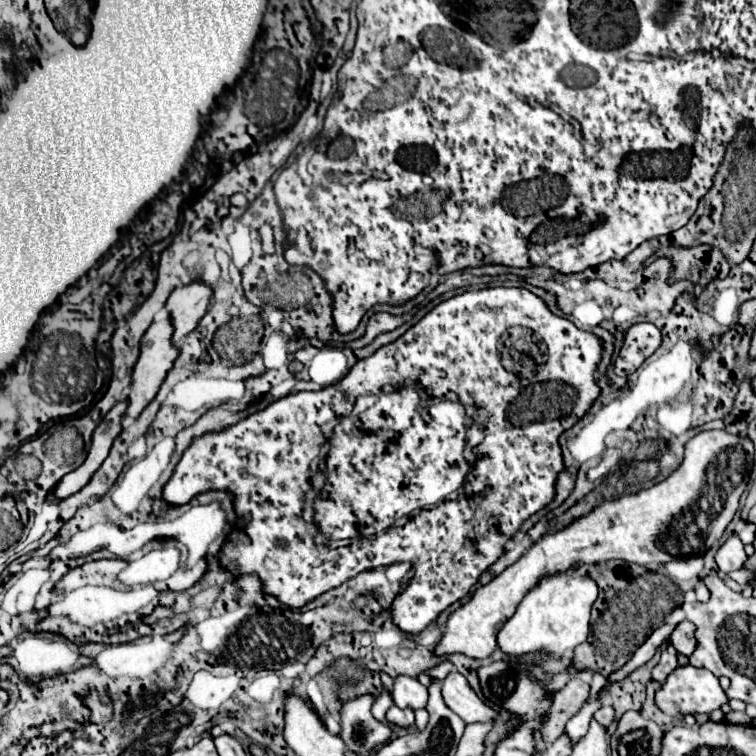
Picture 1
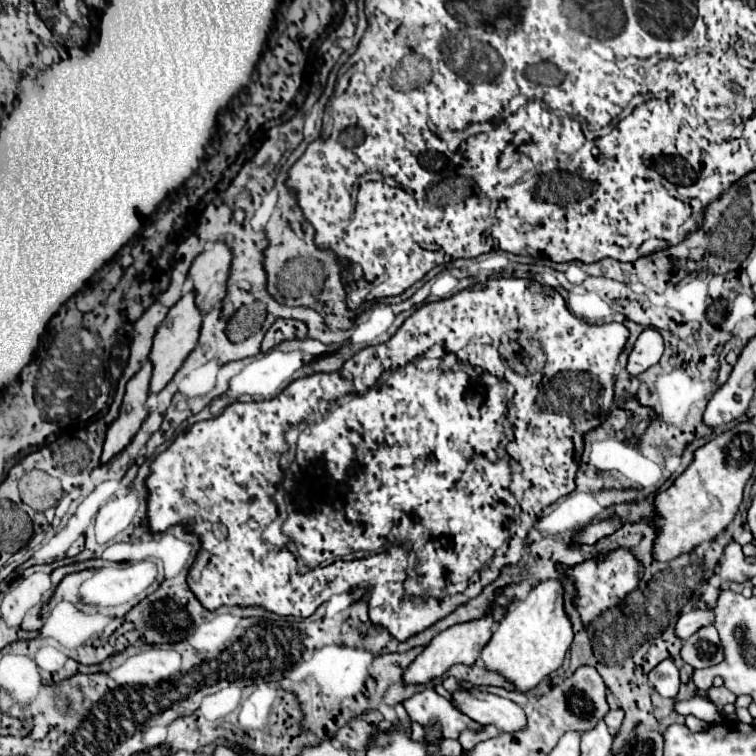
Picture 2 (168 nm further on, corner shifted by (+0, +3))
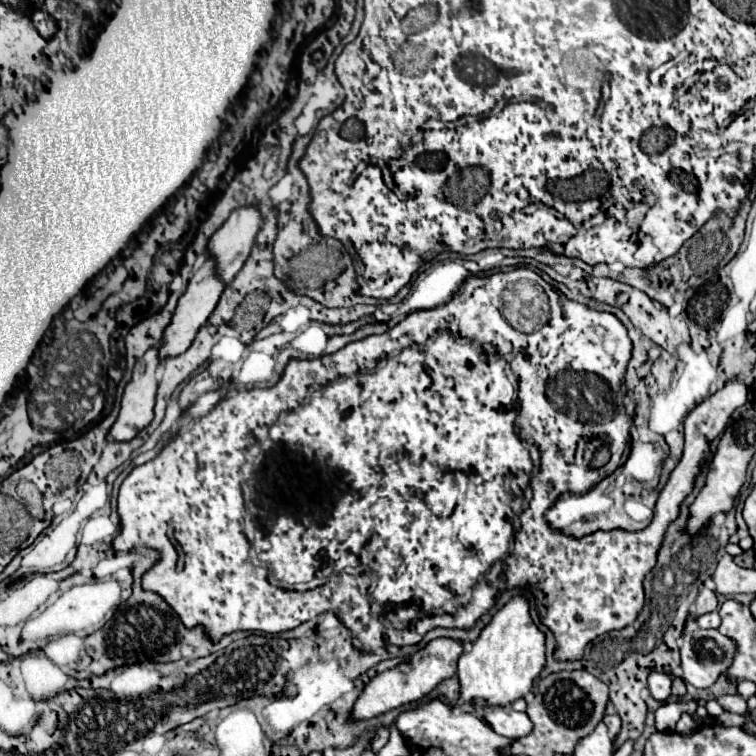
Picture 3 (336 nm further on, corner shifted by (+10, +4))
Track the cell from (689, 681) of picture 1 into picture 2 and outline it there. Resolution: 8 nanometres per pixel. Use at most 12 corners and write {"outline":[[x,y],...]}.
{"outline":[[711,687],[699,691],[707,695],[715,705],[723,707],[735,703],[735,695],[727,687]]}

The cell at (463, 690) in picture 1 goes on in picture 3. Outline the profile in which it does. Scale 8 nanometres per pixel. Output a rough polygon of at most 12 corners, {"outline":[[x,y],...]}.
{"outline":[[473,700],[483,720],[505,738],[531,732],[525,712]]}

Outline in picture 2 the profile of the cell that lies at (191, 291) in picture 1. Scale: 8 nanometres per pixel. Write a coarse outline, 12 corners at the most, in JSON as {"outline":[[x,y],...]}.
{"outline":[[217,241],[193,261],[189,277],[201,313],[227,293],[231,247]]}

